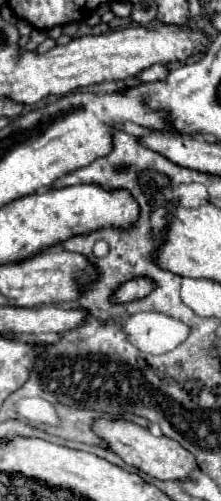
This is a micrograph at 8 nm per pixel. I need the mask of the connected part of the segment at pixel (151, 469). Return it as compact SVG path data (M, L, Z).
M100 419L94 423L94 431L104 439L110 451L120 455L128 465L138 467L142 473L160 479L160 481L190 481L192 473L198 469L198 463L194 461L194 455L178 445L174 439L168 437L154 437L148 429L142 429L130 421L116 419L116 421L106 421Z

